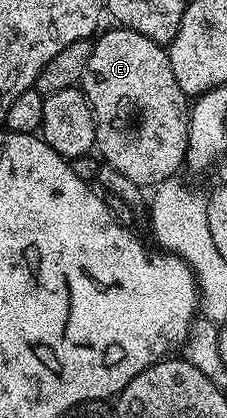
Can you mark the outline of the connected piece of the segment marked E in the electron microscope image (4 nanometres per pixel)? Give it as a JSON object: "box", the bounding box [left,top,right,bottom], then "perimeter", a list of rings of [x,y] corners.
{"box":[80,27,191,186],"perimeter":[[[113,27],[93,41],[92,58],[88,58],[88,70],[84,70],[80,85],[94,115],[96,148],[102,151],[101,159],[120,170],[124,178],[132,178],[139,186],[157,186],[177,177],[178,167],[186,163],[191,105],[184,90],[180,90],[180,82],[176,82],[176,74],[172,74],[169,51],[136,30]]]}

